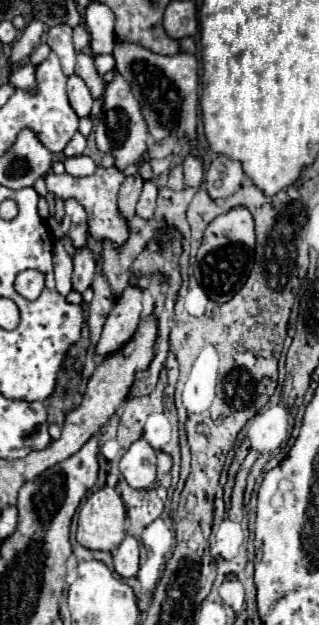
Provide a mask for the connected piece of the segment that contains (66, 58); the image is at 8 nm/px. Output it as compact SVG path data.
M55 25L49 29L49 37L47 37L47 45L61 59L61 67L63 67L65 75L73 75L75 63L77 63L75 61L77 51L75 51L73 41L71 41L71 31L73 29L69 29L69 25Z

